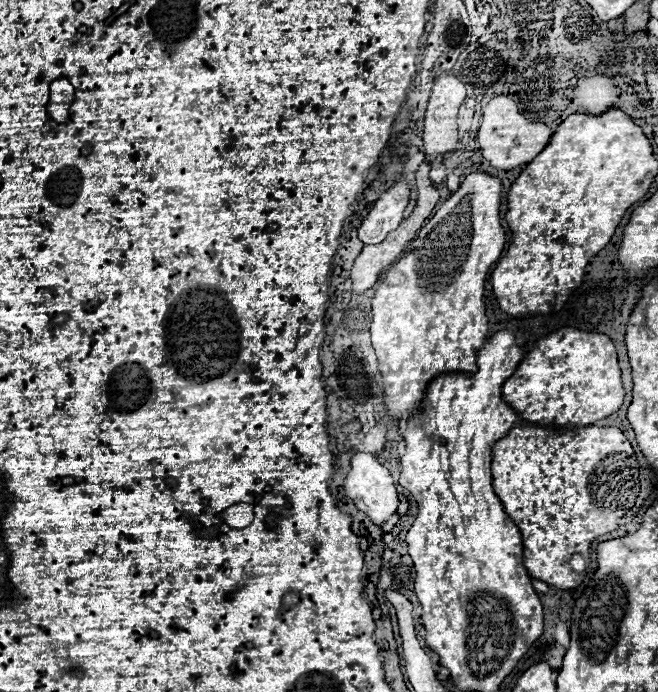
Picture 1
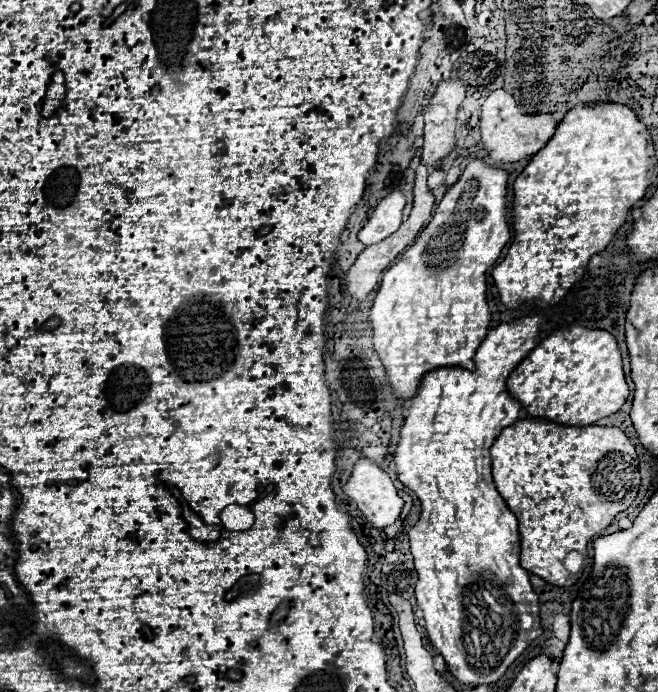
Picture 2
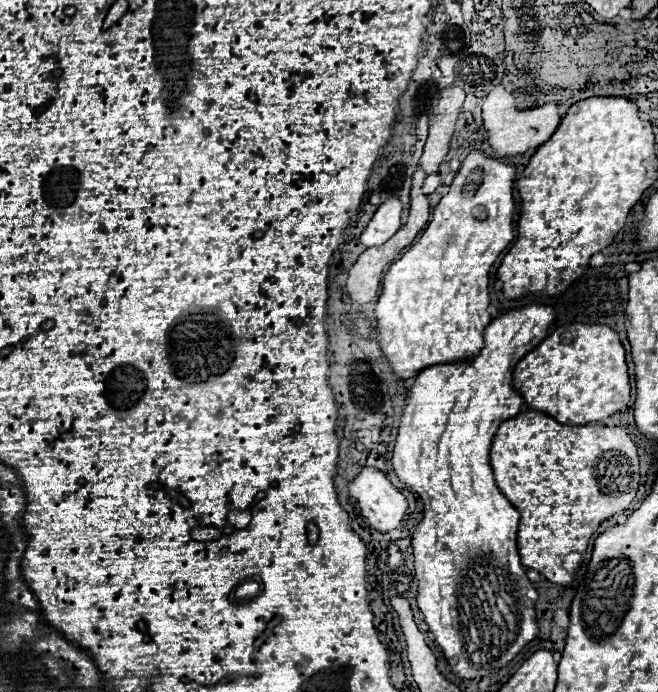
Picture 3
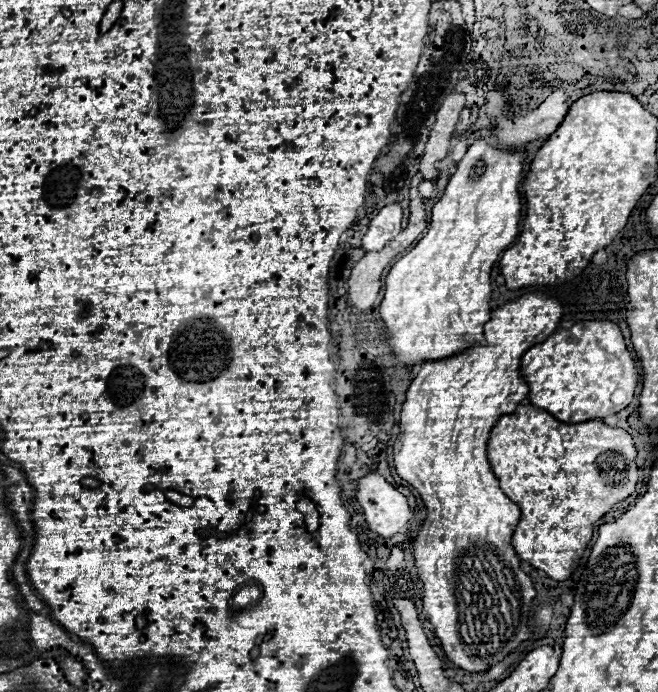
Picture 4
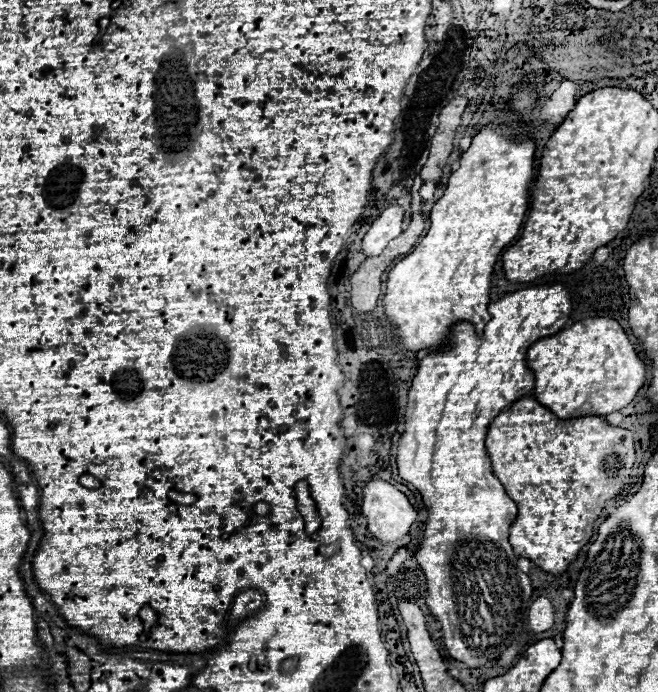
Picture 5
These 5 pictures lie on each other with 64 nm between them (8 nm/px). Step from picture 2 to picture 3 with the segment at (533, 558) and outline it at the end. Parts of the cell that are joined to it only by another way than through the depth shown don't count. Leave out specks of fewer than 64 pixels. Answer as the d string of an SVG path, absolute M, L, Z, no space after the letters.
M532 410L518 414L498 428L490 448L490 462L500 492L520 512L518 552L522 566L538 570L554 584L570 584L574 580L574 574L562 568L564 556L570 552L584 552L598 526L630 506L640 482L638 452L622 428L602 424L568 426Z

